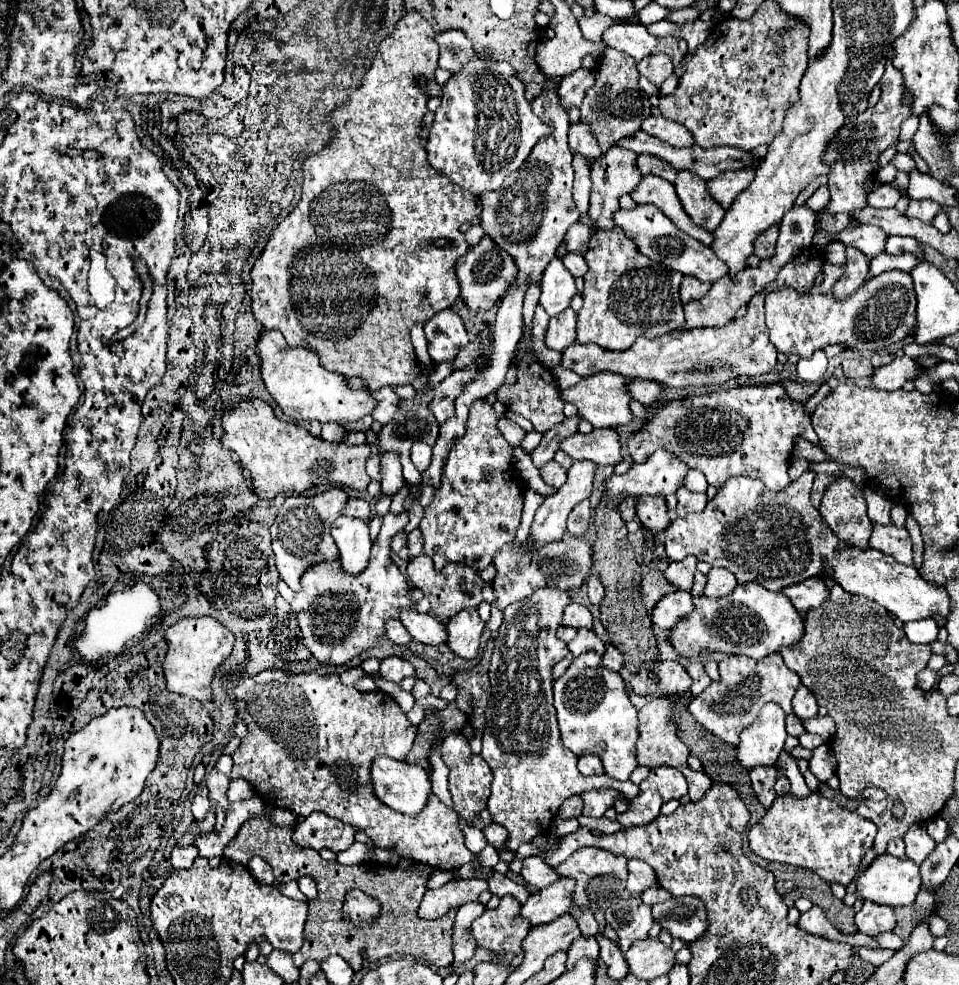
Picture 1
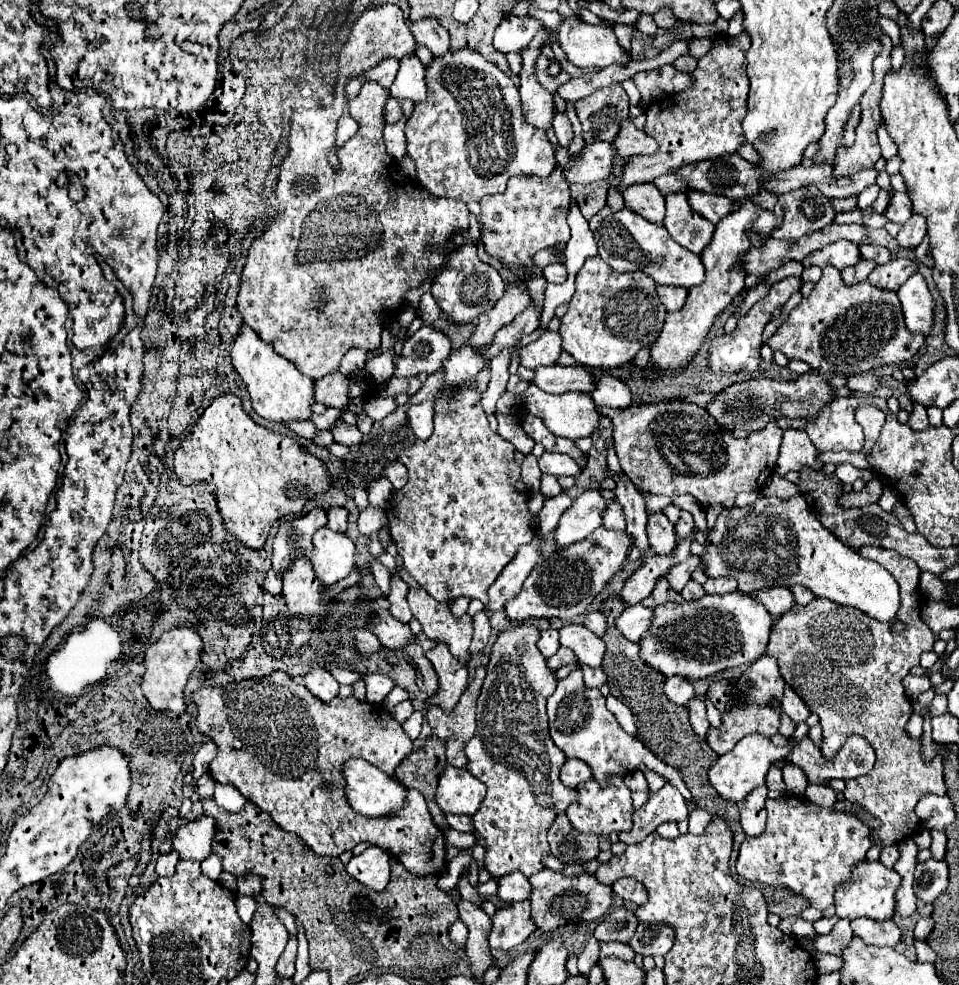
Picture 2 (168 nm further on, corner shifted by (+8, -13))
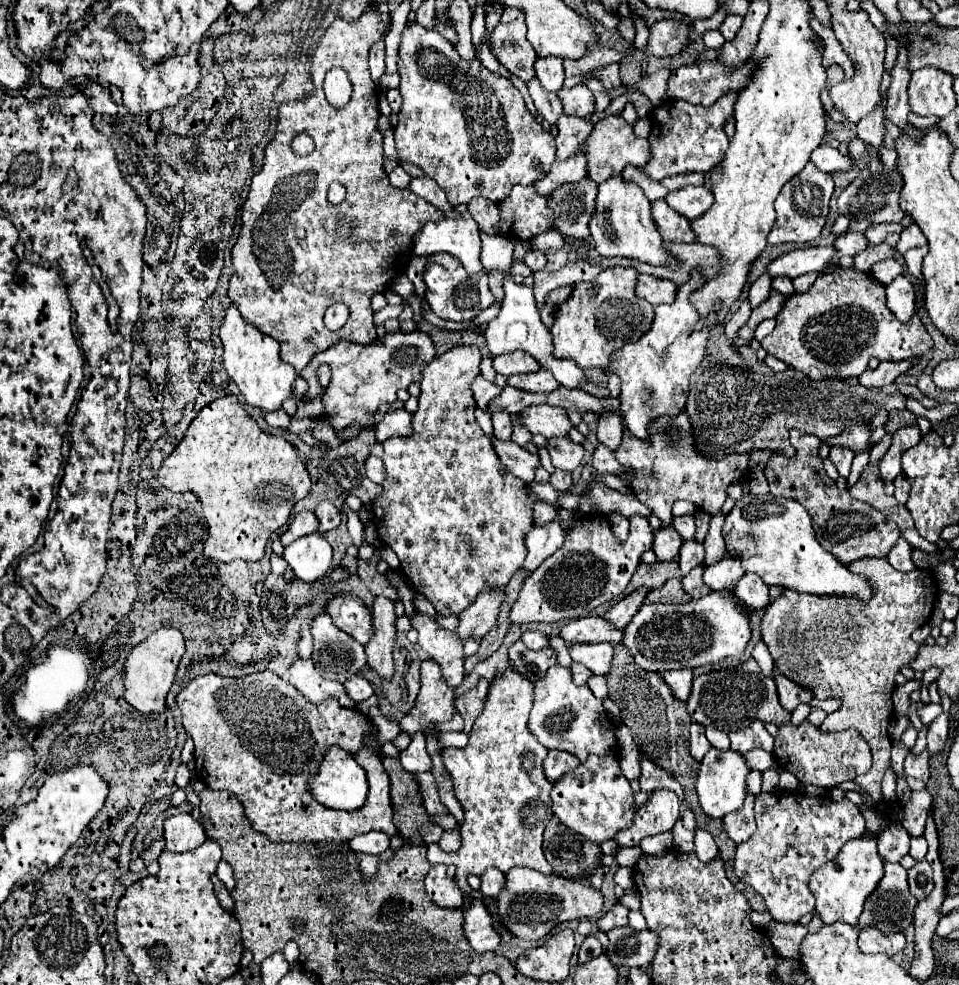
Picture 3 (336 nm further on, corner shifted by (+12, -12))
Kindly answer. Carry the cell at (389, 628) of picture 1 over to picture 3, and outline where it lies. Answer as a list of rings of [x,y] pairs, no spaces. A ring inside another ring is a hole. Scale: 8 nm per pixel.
[[[319,614],[311,624],[313,654],[311,660],[327,680],[345,682],[355,676],[367,662],[365,650],[349,634],[341,632],[327,614]]]

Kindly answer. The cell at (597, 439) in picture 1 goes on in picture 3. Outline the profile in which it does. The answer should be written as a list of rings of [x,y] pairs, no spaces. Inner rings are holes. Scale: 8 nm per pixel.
[[[497,438],[491,440],[493,442],[493,450],[499,456],[499,460],[503,462],[503,466],[507,470],[511,470],[517,478],[521,478],[525,484],[533,482],[533,474],[535,468],[539,466],[539,456],[527,452],[525,448],[521,448],[515,442],[501,442]]]

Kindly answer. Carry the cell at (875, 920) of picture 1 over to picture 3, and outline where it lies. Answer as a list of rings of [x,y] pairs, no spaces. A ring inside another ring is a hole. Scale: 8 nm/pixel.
[[[877,928],[859,930],[859,950],[863,954],[887,954],[895,956],[905,950],[905,934],[883,934]]]

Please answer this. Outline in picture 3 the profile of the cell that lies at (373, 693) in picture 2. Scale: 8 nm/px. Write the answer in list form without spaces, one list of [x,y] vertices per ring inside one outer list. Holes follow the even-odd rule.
[[[359,674],[349,678],[343,686],[345,686],[345,692],[349,694],[349,698],[353,702],[361,702],[361,700],[367,700],[369,696],[373,696],[373,686]]]

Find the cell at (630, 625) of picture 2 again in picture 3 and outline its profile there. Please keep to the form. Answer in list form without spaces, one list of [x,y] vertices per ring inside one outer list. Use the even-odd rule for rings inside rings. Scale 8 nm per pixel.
[[[587,616],[569,620],[559,636],[565,640],[567,648],[575,644],[597,644],[597,642],[611,642],[619,644],[623,640],[623,630],[615,630],[605,618],[599,616]]]

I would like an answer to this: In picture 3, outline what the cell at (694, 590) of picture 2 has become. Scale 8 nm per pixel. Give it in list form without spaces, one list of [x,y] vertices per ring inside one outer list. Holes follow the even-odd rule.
[[[701,564],[701,566],[693,568],[687,576],[683,576],[683,588],[687,590],[687,594],[691,598],[701,598],[701,596],[705,596],[705,594],[711,592],[711,588],[707,584],[703,584],[703,580],[701,580],[703,570],[705,570],[705,566]]]

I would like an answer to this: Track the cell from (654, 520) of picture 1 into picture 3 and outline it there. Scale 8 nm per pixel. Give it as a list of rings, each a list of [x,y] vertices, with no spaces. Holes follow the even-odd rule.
[[[665,526],[655,532],[655,542],[653,542],[653,552],[657,554],[659,560],[669,562],[679,556],[679,548],[683,544],[683,538],[675,532],[673,526]]]

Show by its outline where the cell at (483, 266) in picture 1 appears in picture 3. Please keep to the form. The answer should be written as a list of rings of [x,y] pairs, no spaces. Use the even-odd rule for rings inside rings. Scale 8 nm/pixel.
[[[433,254],[427,258],[427,268],[423,274],[425,282],[425,300],[431,306],[431,310],[443,318],[443,320],[453,320],[453,322],[463,322],[463,320],[473,320],[481,310],[489,308],[495,298],[487,286],[487,274],[467,274],[463,270],[463,264],[453,258],[451,254]]]

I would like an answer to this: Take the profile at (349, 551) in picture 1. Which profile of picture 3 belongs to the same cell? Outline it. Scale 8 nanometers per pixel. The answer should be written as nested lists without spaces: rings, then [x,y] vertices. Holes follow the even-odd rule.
[[[315,532],[287,546],[281,558],[289,564],[295,578],[303,582],[315,582],[329,572],[333,550],[329,542]]]

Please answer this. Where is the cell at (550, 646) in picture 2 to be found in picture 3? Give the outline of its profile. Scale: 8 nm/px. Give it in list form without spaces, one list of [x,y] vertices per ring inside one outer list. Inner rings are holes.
[[[523,632],[521,634],[521,640],[523,640],[523,644],[527,646],[527,648],[531,648],[531,650],[541,650],[543,646],[547,646],[547,636],[545,634],[541,634],[541,632]]]

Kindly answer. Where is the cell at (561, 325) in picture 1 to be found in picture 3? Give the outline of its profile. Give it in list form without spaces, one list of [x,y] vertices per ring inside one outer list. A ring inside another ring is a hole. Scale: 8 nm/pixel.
[[[515,350],[515,352],[507,352],[501,356],[493,358],[493,368],[497,374],[503,376],[511,376],[511,374],[525,374],[525,372],[535,372],[539,370],[539,364],[535,362],[535,358],[531,358],[531,354]]]

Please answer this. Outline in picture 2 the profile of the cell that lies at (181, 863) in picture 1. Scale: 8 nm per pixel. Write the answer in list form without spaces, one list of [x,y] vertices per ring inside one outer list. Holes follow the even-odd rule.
[[[171,851],[171,853],[161,855],[161,857],[157,859],[157,869],[155,869],[155,871],[157,871],[161,877],[171,877],[171,875],[175,875],[177,863],[179,863],[179,853],[177,853],[177,851]]]

